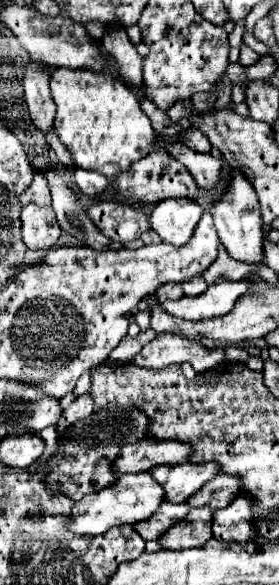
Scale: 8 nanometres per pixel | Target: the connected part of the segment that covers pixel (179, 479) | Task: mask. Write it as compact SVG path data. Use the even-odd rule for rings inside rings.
M184 462L174 466L168 466L168 464L154 466L148 472L154 474L154 480L158 480L158 484L162 484L166 492L166 500L180 504L180 502L186 502L194 492L198 492L202 484L212 480L218 474L218 466Z

